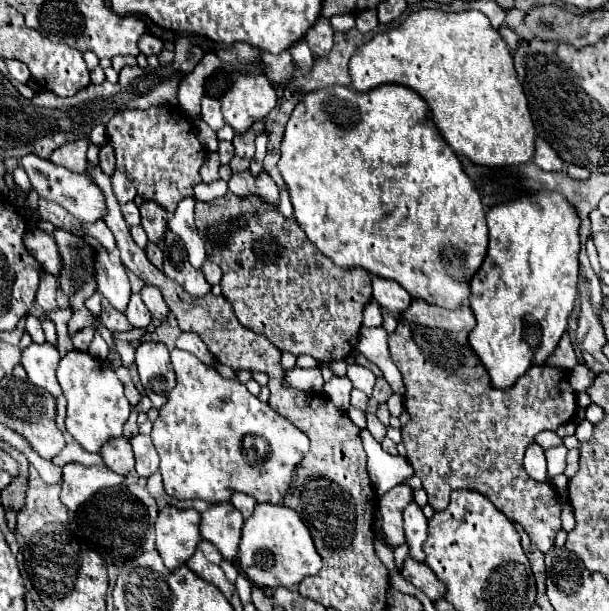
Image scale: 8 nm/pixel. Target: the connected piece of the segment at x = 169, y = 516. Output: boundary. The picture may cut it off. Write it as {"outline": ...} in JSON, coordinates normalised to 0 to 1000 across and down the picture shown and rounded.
{"outline":[[[274,825],[261,838],[255,854],[258,903],[278,933],[287,933],[317,910],[323,887],[330,884],[327,851],[327,838],[317,831],[294,835]]]}

